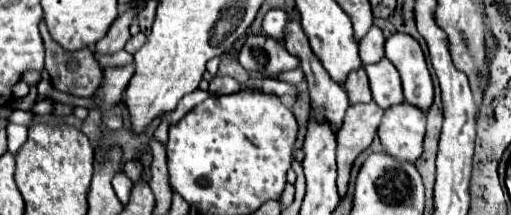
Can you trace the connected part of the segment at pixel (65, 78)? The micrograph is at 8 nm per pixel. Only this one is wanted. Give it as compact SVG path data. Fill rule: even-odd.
M44 21L40 23L40 35L46 47L46 71L50 73L54 89L66 91L78 97L92 97L102 81L102 67L96 63L92 49L66 51L52 41Z

